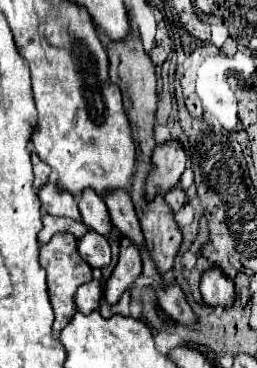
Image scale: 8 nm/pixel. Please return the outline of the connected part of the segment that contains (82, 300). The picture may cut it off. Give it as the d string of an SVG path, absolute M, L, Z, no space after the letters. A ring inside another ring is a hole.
M91 280L89 284L81 286L81 290L77 290L77 296L75 296L77 310L81 310L83 314L89 314L89 312L97 310L99 308L99 300L101 300L99 280Z

